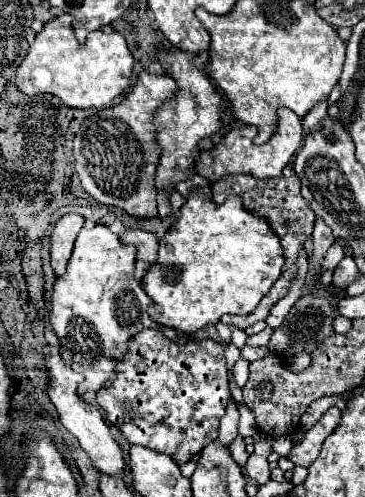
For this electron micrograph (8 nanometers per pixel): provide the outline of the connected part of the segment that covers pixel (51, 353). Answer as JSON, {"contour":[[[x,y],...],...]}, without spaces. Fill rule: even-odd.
{"contour":[[[45,346],[45,358],[47,358],[47,368],[51,372],[49,396],[51,396],[51,402],[55,404],[57,412],[59,412],[59,418],[61,418],[63,426],[73,436],[77,436],[81,448],[89,454],[93,466],[101,474],[107,474],[107,476],[119,476],[119,474],[123,474],[123,470],[125,470],[125,456],[123,456],[121,446],[113,440],[105,416],[95,406],[83,402],[79,398],[79,394],[77,394],[77,386],[81,382],[81,376],[77,372],[69,370],[69,366],[65,366],[65,362],[63,362],[63,358],[61,358],[61,354],[59,354],[59,350],[55,346]]]}

